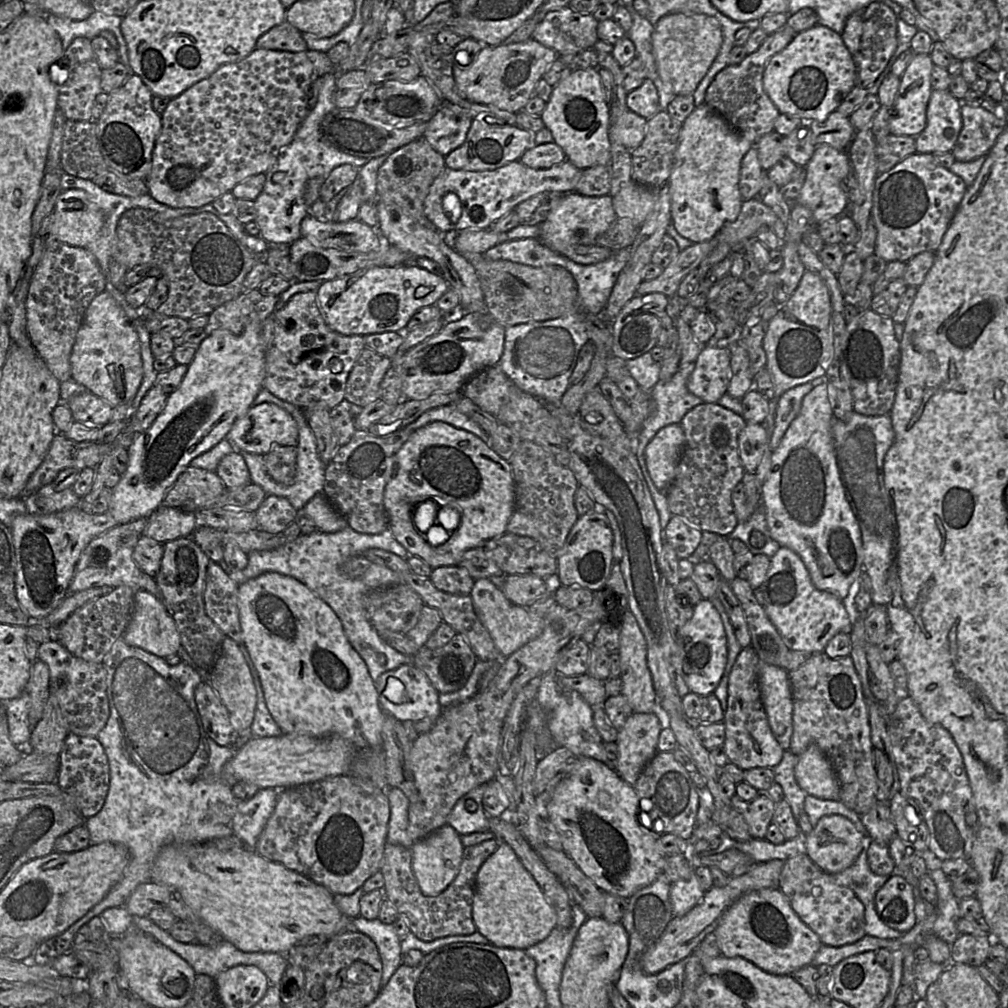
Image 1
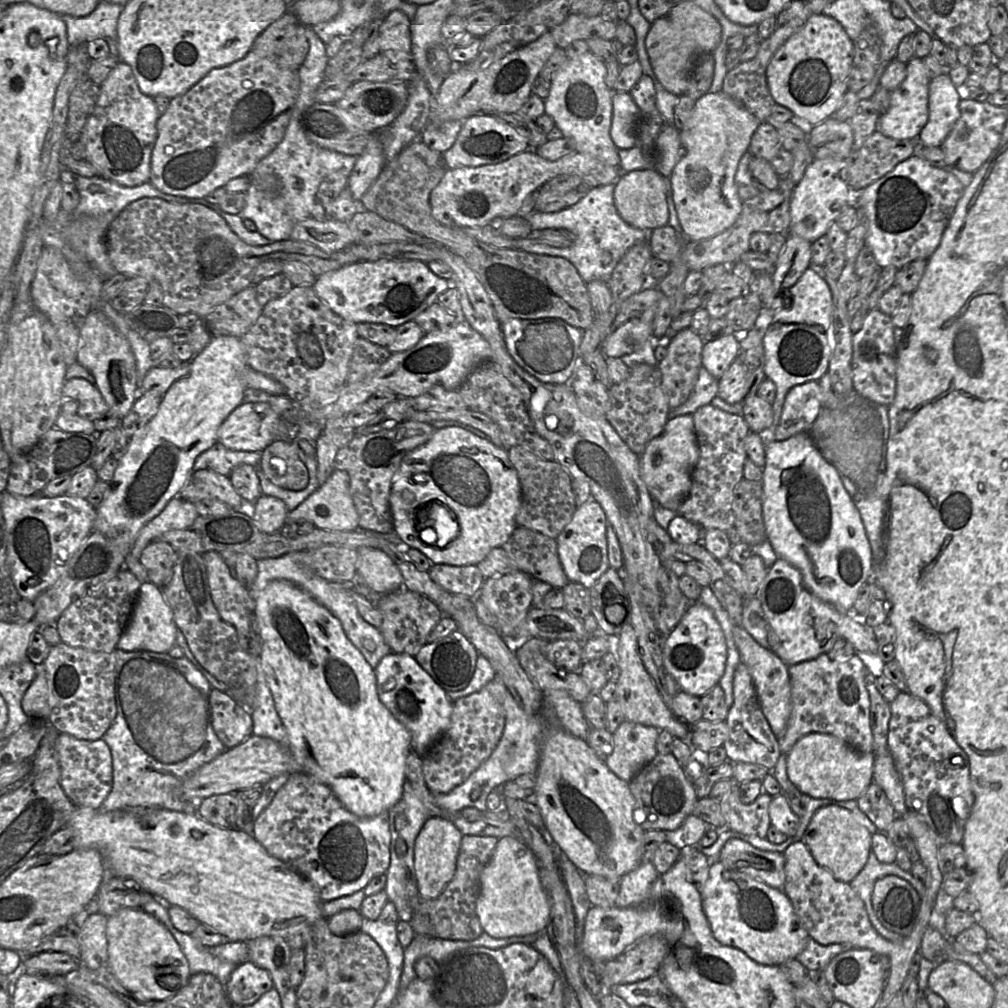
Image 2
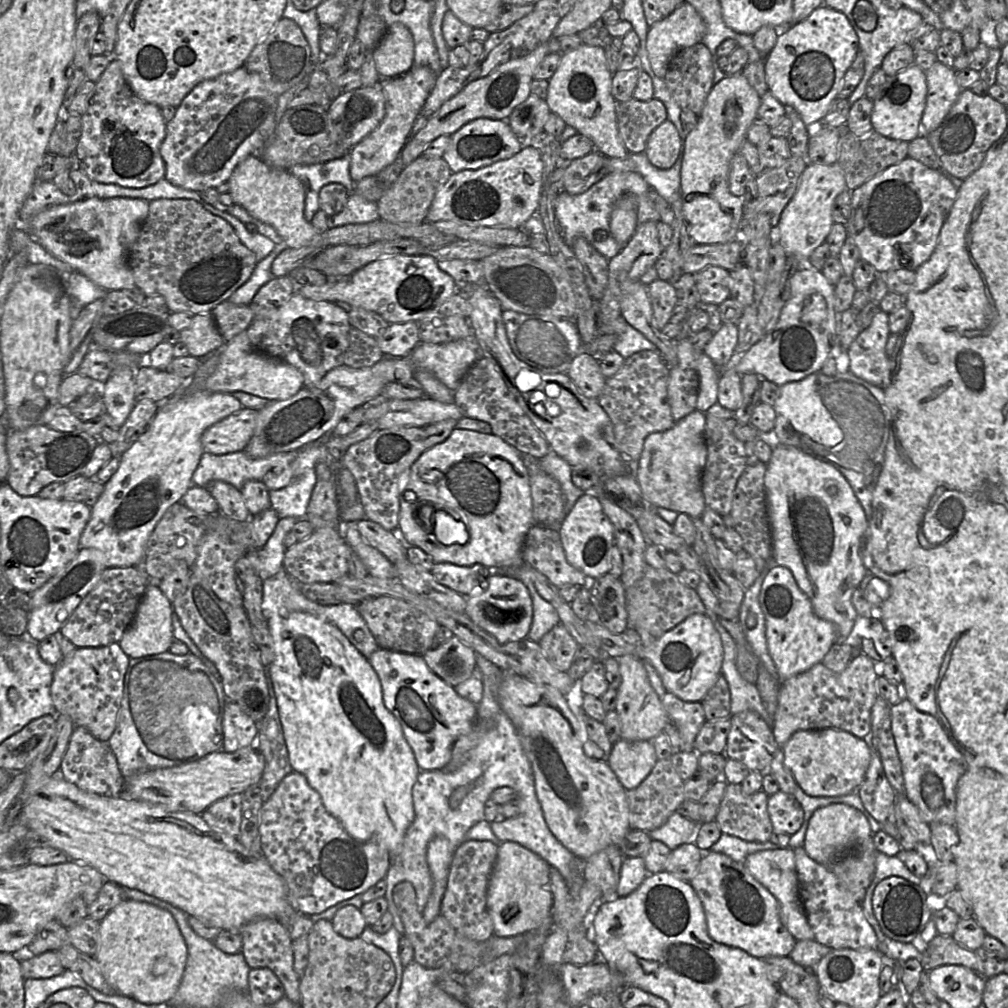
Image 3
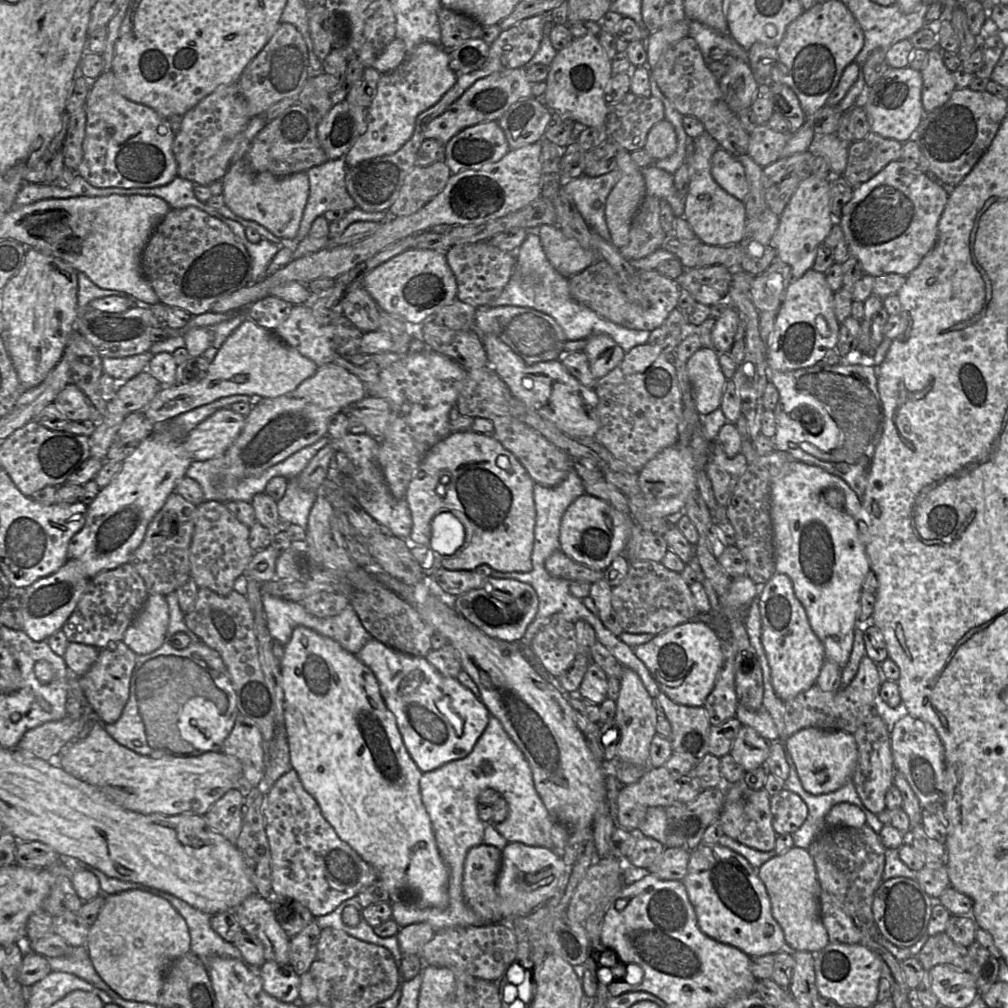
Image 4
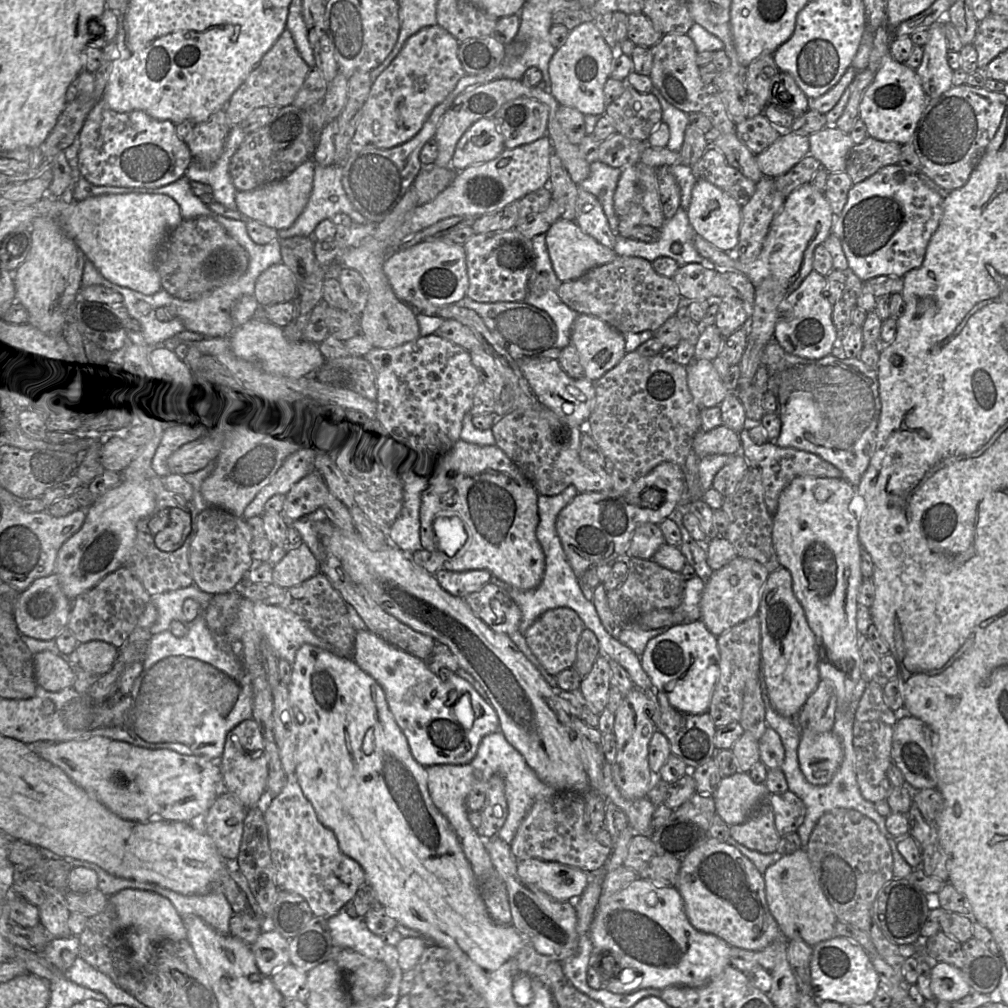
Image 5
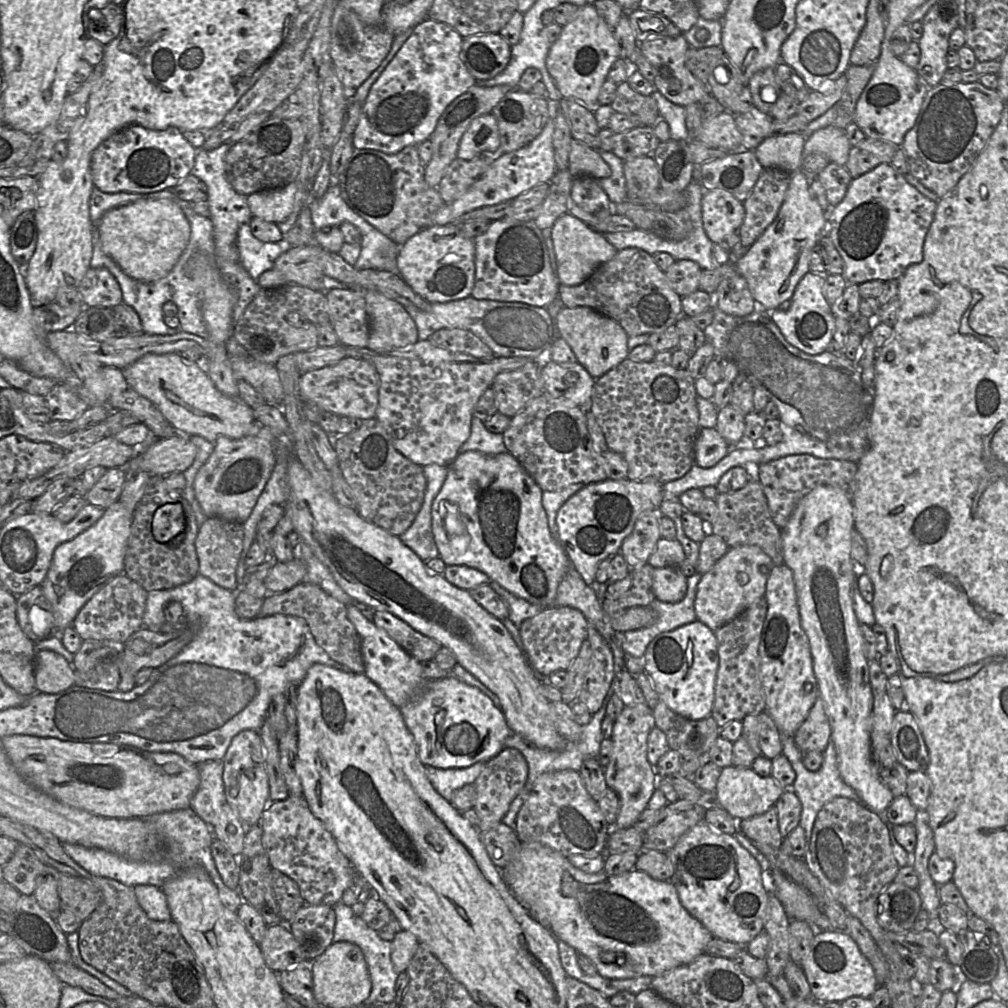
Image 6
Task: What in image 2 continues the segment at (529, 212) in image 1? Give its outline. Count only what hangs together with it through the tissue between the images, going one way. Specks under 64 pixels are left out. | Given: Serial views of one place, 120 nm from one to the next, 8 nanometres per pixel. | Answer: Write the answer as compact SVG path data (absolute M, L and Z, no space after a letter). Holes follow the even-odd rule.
M573 174L558 175L548 180L538 189L534 209L541 213L554 213L576 204L586 196L591 188L578 176Z

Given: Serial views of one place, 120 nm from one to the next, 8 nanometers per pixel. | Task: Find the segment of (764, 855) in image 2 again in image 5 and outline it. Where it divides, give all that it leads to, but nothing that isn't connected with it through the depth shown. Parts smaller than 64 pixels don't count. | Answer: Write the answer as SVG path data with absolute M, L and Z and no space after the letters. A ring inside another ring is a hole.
M805 849L781 857L766 869L763 877L769 910L785 938L801 938L814 946L836 936L838 919L816 878Z

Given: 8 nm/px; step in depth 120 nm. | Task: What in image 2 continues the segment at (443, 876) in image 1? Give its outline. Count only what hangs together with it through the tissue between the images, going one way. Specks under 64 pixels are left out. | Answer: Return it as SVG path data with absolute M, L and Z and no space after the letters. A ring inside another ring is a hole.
M431 817L423 825L414 844L414 871L419 895L432 900L440 896L451 881L456 870L462 834L448 819Z

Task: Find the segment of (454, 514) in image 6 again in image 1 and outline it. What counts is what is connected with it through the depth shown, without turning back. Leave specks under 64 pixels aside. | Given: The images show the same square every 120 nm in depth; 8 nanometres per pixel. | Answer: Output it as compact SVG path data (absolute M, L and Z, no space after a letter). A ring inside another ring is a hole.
M436 421L413 431L399 451L389 459L383 503L389 519L389 529L409 554L421 558L432 569L458 566L466 551L483 547L489 540L507 533L507 525L514 510L515 484L509 461L502 459L489 445L466 430ZM426 500L434 501L440 509L456 512L455 523L451 525L454 531L450 536L442 534L444 543L438 543L435 533L430 538L426 533L421 534L413 524L414 510Z

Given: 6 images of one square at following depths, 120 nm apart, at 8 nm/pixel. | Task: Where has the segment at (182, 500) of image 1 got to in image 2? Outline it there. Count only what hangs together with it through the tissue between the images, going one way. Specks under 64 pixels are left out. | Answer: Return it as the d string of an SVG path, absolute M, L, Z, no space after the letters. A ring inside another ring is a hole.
M209 469L194 471L178 497L192 503L205 499L218 500L228 504L233 510L239 509L245 502L228 476Z

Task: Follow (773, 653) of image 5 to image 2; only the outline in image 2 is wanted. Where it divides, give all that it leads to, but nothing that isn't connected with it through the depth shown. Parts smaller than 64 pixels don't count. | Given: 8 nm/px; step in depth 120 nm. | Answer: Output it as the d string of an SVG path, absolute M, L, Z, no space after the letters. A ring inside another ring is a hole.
M778 558L768 569L758 593L769 628L777 636L778 649L774 653L789 666L827 654L838 640L845 640L863 653L877 654L873 628L860 625L832 605L816 597L804 584L800 571Z

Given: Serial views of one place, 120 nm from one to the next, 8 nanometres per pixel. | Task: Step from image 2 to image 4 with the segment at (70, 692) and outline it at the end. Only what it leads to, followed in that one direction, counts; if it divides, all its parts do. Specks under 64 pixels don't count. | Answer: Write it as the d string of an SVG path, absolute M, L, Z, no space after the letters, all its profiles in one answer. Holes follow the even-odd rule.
M122 641L99 650L98 657L90 669L79 677L79 685L87 702L103 724L116 722L128 701L130 680L137 655Z

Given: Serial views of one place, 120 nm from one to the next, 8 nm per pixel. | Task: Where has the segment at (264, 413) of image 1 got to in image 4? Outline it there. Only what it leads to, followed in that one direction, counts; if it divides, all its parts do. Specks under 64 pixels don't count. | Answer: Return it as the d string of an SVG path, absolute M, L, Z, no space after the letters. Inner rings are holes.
M222 408L199 423L183 439L193 461L206 461L224 455L242 431L246 417Z

